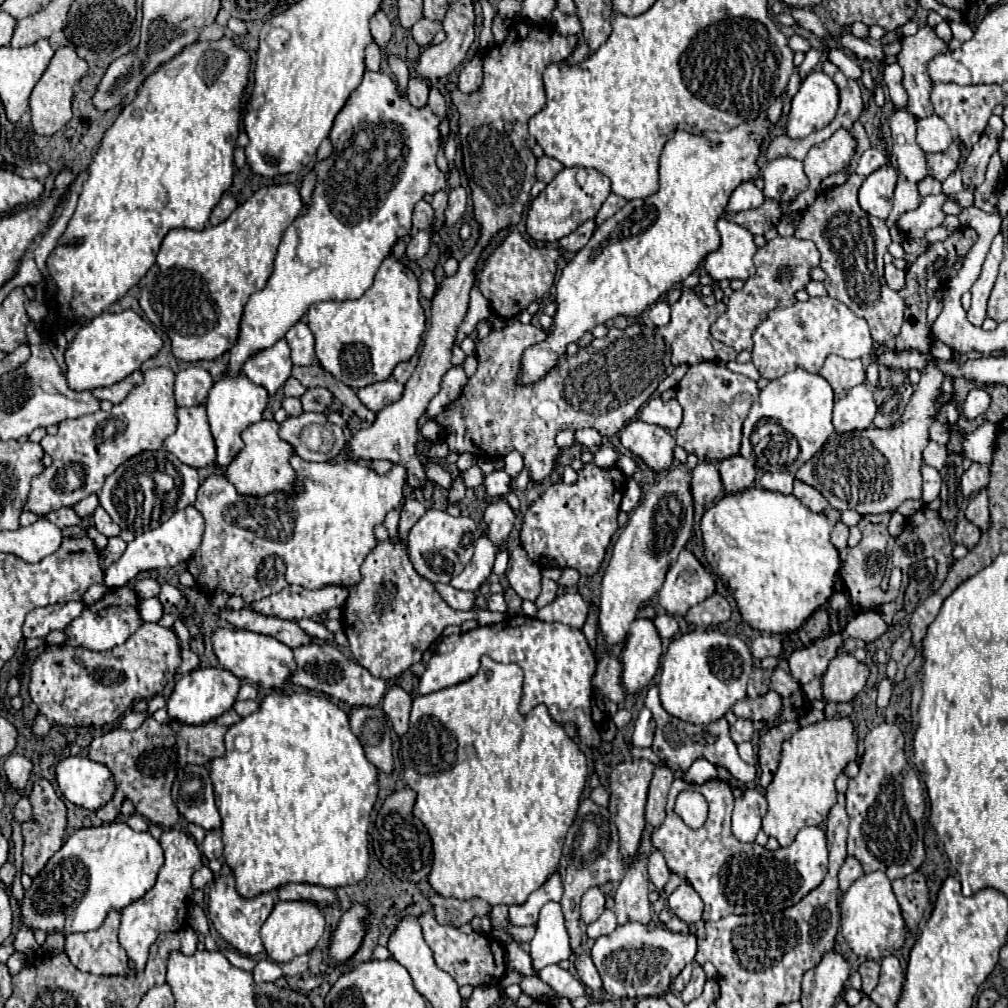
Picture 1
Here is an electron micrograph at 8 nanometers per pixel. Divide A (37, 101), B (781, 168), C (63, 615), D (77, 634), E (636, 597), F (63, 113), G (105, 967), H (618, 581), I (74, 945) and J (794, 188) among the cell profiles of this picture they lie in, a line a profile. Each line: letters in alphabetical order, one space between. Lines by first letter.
A F
B J
C
D
E H
G I

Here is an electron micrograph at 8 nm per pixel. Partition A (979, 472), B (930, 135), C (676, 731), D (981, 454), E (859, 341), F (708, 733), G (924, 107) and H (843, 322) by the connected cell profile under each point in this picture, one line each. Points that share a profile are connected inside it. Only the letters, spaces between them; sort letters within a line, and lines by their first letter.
A
B
C F
D
E H
G

